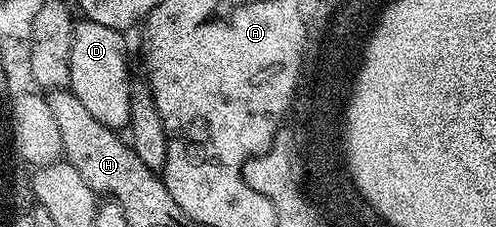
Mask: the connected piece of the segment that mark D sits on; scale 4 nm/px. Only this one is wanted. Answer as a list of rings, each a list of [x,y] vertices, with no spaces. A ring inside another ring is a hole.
[[[76,21],[73,32],[73,48],[71,49],[71,81],[69,89],[71,93],[85,104],[85,109],[93,115],[93,120],[105,124],[113,131],[119,132],[130,123],[131,120],[131,84],[133,75],[127,71],[127,58],[123,55],[124,35],[113,28],[105,28],[105,24]]]

